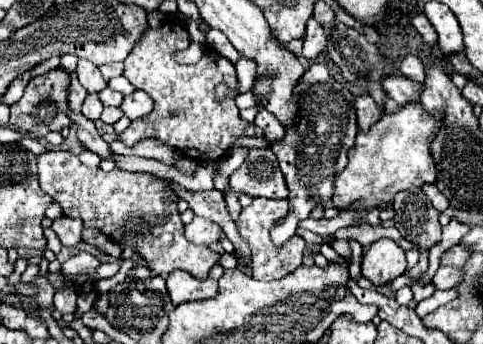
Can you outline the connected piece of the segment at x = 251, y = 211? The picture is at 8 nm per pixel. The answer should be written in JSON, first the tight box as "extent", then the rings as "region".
{"extent":[239,197,305,281],"region":[[[253,197],[253,203],[249,207],[243,207],[239,213],[239,229],[241,235],[249,241],[253,249],[253,277],[261,281],[271,281],[271,279],[281,279],[289,273],[293,273],[297,267],[301,267],[301,257],[305,249],[305,241],[301,237],[291,237],[285,245],[277,247],[271,241],[271,227],[287,215],[287,199],[265,199],[265,197]]]}

